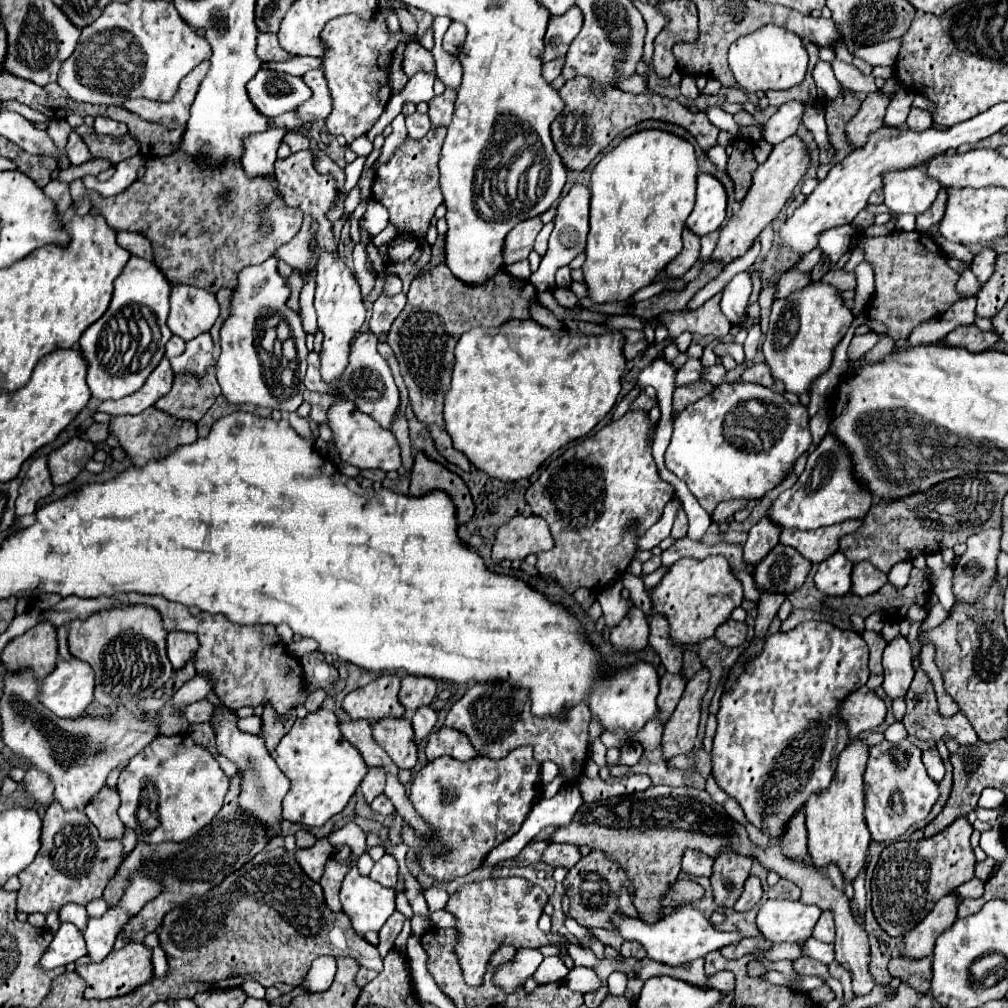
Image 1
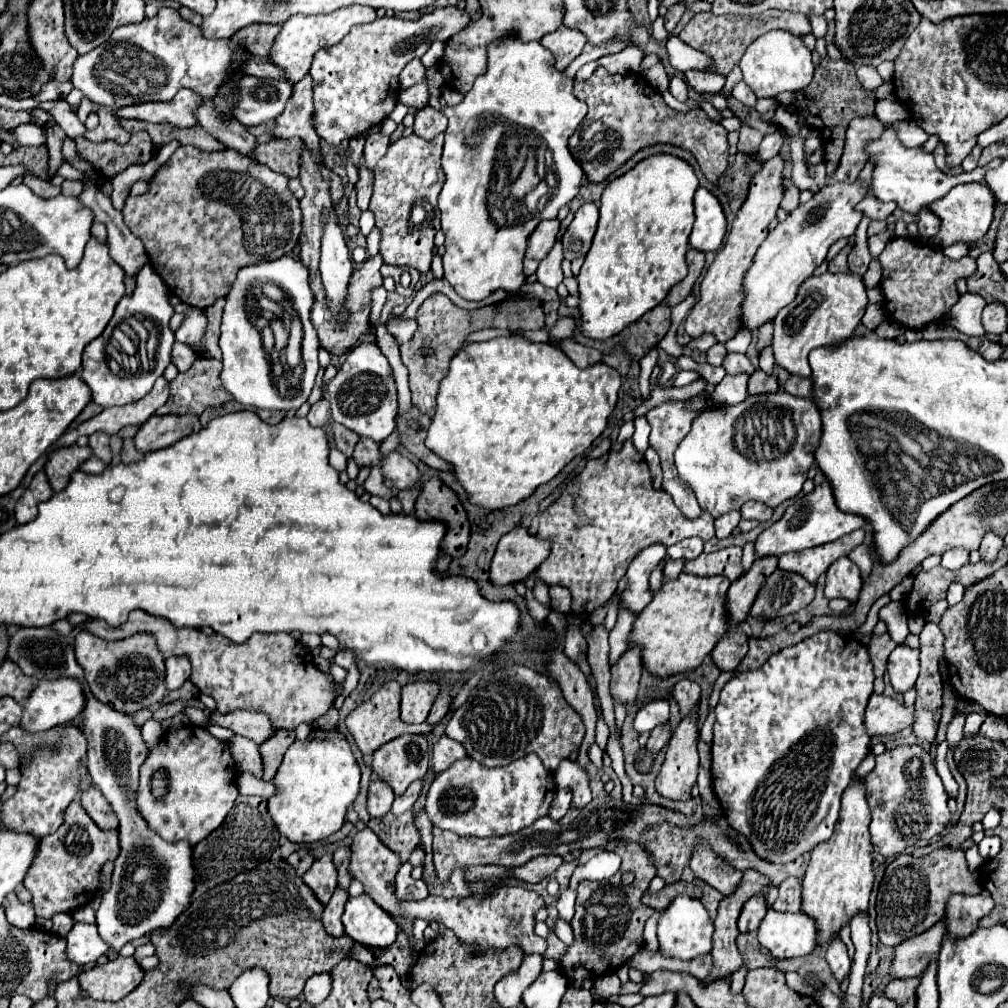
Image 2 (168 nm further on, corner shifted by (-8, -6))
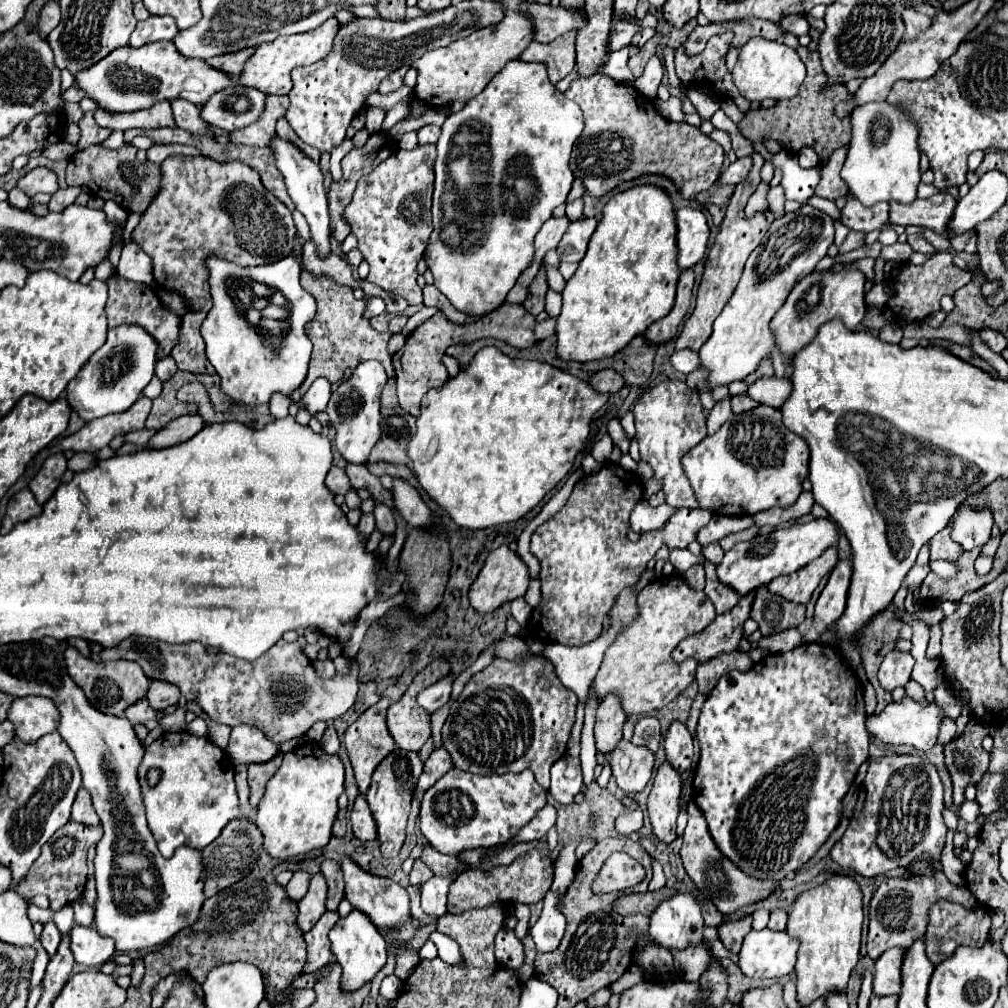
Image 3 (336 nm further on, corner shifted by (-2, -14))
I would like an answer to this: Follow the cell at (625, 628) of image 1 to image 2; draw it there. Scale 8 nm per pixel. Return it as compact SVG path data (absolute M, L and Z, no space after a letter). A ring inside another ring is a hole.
M630 648L624 652L618 660L618 664L612 666L612 682L610 682L610 694L614 702L620 704L632 704L636 700L638 692L638 682L642 674L642 664L640 664L640 650Z

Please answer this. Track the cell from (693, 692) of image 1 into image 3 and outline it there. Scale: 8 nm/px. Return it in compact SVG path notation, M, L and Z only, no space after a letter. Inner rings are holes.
M664 762L658 768L652 792L648 796L648 814L654 834L666 844L676 838L676 818L680 814L682 796L680 776L680 770L676 770L670 762Z

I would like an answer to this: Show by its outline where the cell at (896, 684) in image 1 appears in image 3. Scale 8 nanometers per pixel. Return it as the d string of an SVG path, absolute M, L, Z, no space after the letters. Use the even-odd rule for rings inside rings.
M900 650L888 652L878 670L878 680L880 680L882 688L892 692L898 686L906 686L910 682L914 664L916 664L916 660L910 652L900 652Z

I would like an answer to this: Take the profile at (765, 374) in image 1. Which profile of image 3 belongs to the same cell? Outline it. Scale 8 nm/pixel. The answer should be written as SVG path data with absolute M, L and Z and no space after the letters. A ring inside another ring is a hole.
M738 394L738 396L732 398L732 410L734 410L734 414L740 414L744 410L752 410L756 406L758 406L758 402L754 402L748 394Z

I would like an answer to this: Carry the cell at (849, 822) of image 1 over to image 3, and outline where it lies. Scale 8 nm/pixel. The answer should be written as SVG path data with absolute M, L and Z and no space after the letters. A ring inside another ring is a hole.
M828 876L822 884L796 898L790 908L788 934L800 940L794 972L798 978L798 1000L802 1006L834 990L846 990L848 976L860 958L862 920L862 890L852 876Z

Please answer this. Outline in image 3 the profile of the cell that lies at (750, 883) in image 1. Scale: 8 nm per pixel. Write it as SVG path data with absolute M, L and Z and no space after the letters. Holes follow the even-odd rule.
M746 914L746 916L742 916L740 920L728 920L728 922L724 922L724 924L718 928L718 936L720 936L722 944L724 944L730 952L738 954L738 952L740 952L740 946L742 946L742 940L744 940L744 936L750 932L750 928L752 928L752 916Z

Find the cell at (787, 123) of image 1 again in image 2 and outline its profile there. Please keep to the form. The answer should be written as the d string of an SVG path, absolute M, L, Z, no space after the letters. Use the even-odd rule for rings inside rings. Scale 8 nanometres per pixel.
M780 128L780 134L778 134L778 130L776 130L774 134L768 134L768 136L764 136L762 144L758 146L756 158L758 158L760 162L766 162L766 160L774 158L774 156L778 154L780 146L784 144L784 140L786 140L786 132L784 132L784 128Z

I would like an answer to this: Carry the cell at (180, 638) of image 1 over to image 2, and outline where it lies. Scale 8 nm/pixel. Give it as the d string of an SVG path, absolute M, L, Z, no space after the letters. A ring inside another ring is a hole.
M168 658L166 660L166 688L178 690L190 676L190 662L188 658Z

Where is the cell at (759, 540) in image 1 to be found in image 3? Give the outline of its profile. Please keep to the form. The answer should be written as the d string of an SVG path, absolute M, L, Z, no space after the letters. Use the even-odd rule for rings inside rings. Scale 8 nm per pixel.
M752 590L752 594L744 594L744 598L740 598L740 602L732 610L720 614L700 634L692 634L692 636L684 638L672 652L672 658L676 662L682 662L684 658L692 656L698 662L704 662L722 652L736 650L744 636L742 626L744 626L746 618L750 616L750 606L752 606L754 594L756 594L756 590Z

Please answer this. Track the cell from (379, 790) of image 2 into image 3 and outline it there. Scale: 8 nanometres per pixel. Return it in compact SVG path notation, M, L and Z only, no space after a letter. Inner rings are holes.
M358 796L350 814L352 830L360 840L374 840L376 838L376 820L368 810L368 802L364 796Z

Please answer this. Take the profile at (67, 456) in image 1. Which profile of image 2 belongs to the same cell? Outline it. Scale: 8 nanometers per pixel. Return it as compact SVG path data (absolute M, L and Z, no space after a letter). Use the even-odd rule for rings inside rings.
M76 444L52 452L46 466L44 466L44 472L48 476L48 482L50 482L52 490L54 492L64 490L64 486L70 480L70 474L74 470L78 470L80 464L90 456L92 456L92 450L88 446L82 448L82 446L76 446Z

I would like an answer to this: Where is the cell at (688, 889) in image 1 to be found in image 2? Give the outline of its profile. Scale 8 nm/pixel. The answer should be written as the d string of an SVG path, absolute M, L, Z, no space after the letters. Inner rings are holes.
M680 880L680 882L674 882L674 884L666 884L660 892L650 892L650 890L646 890L644 896L642 896L642 904L650 906L650 908L654 908L654 910L658 910L658 912L662 912L662 910L666 910L666 906L668 906L678 894L688 894L688 896L692 896L692 898L700 898L700 896L702 896L702 890L700 890L698 886L692 886L692 884L684 882L684 880Z

